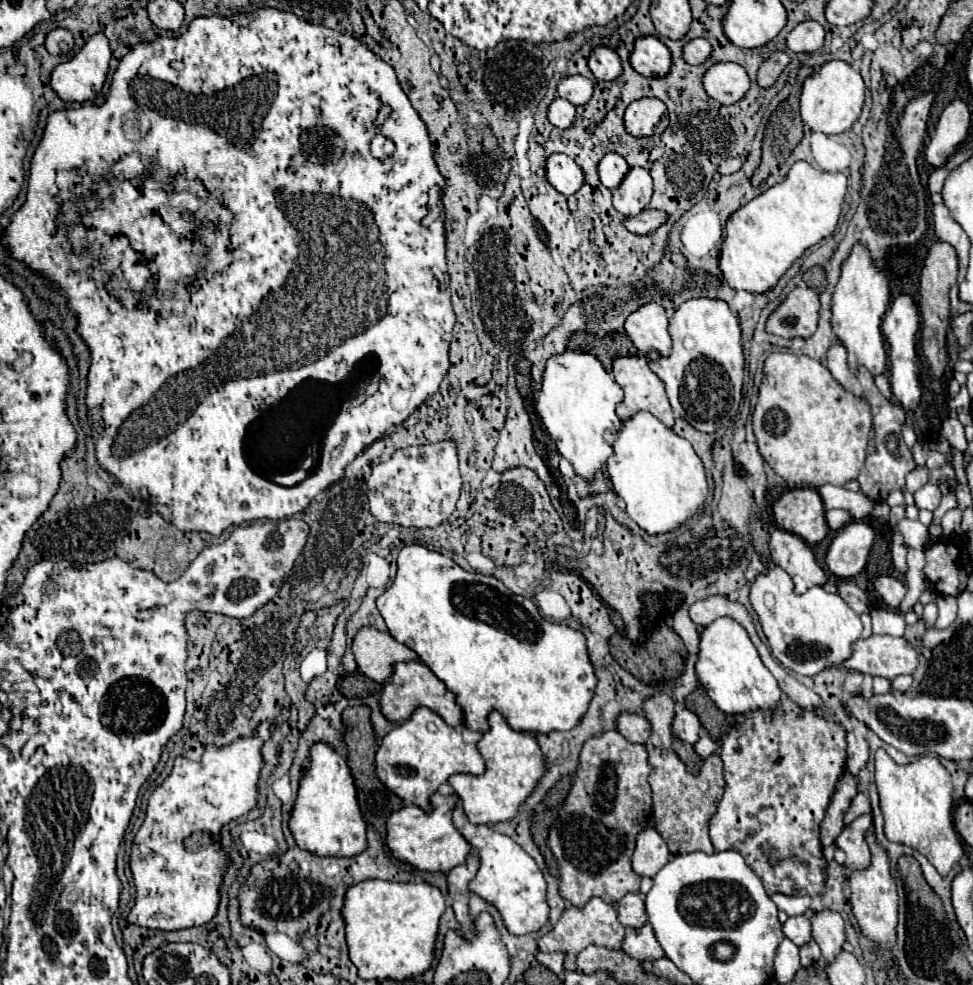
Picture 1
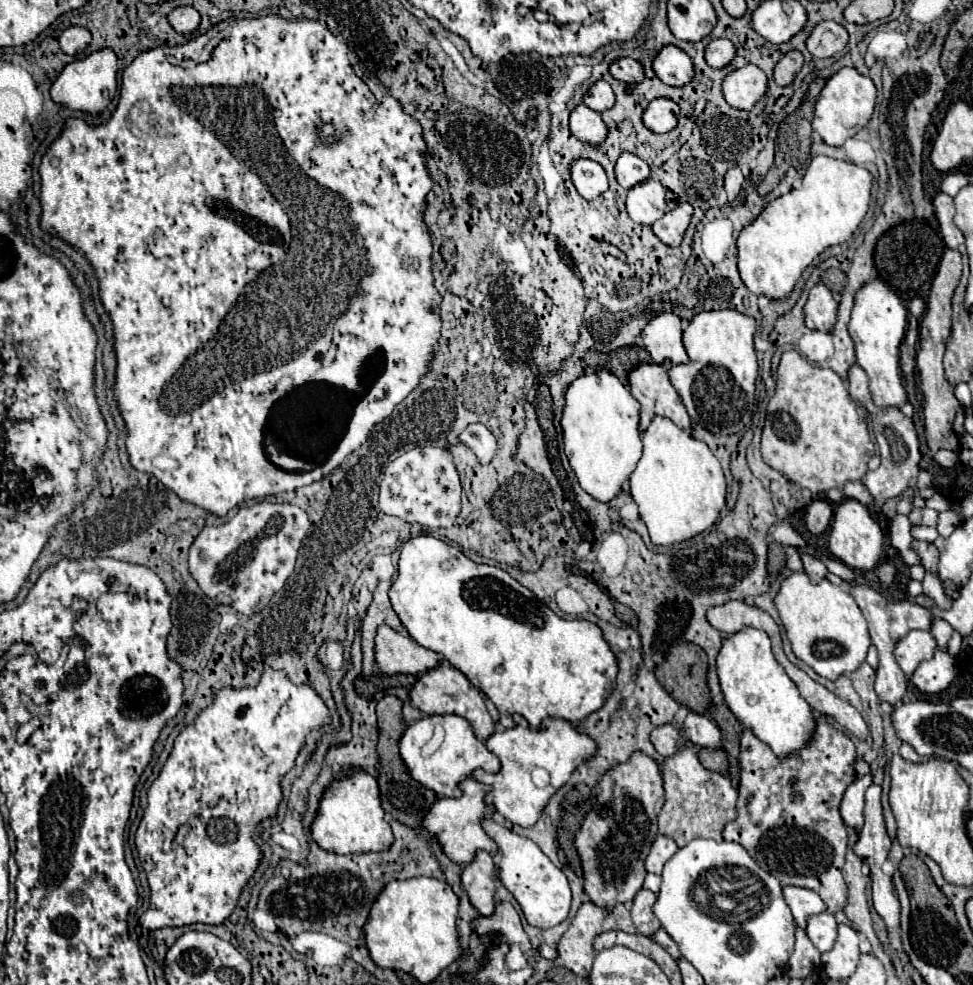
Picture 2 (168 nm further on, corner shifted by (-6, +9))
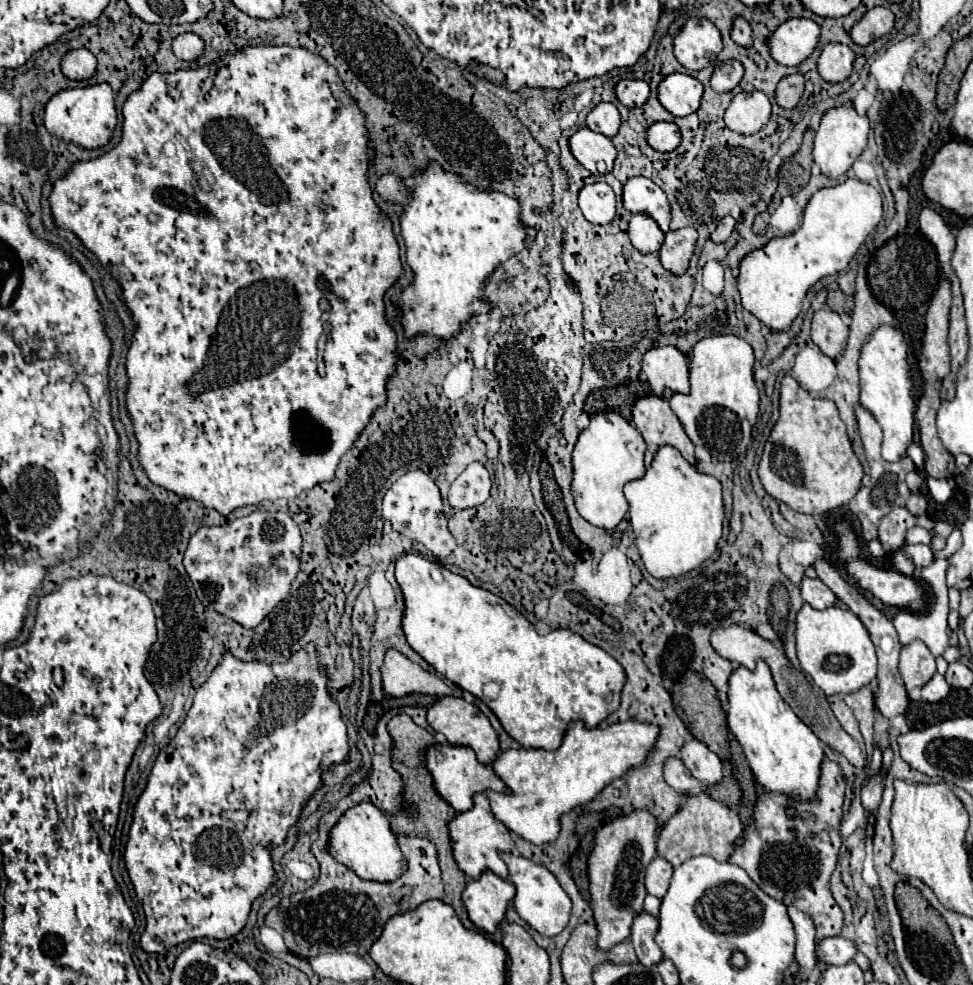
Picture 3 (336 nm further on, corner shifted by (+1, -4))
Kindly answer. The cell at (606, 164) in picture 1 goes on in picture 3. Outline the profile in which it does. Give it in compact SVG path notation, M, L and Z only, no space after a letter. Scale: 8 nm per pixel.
M633 176L623 184L623 206L629 212L647 212L663 232L669 232L669 204L665 192L649 178Z

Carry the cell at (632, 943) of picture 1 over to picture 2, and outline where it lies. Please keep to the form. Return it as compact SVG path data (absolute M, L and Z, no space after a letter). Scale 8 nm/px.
M660 929L660 931L656 931L652 939L654 939L654 941L658 943L658 945L662 945L662 947L664 947L664 949L666 949L666 951L670 953L670 957L672 957L672 959L676 959L676 961L680 959L680 951L678 951L678 947L676 947L676 943L672 941L672 937L670 937L670 935L668 935L668 933L664 931L664 929Z

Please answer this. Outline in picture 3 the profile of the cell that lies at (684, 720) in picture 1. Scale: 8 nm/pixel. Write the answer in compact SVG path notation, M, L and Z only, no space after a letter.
M695 738L685 742L685 748L681 748L681 760L689 768L691 776L705 784L715 784L723 778L719 756Z

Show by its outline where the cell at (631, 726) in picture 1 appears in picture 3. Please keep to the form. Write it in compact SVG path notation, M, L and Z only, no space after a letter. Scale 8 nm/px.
M675 756L673 760L665 760L665 782L679 794L697 794L701 790L707 790L703 782L691 778L691 772Z

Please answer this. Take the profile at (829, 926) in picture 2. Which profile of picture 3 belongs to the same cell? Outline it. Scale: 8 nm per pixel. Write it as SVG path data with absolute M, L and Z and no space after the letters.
M833 936L817 942L817 958L823 964L847 964L855 956L855 944L843 936Z

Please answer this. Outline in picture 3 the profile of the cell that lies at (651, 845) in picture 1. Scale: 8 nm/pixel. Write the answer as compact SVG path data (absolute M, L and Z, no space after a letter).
M653 858L651 864L647 866L647 874L645 874L645 888L649 894L663 898L663 894L669 888L669 880L673 874L673 866L665 860L665 858Z

